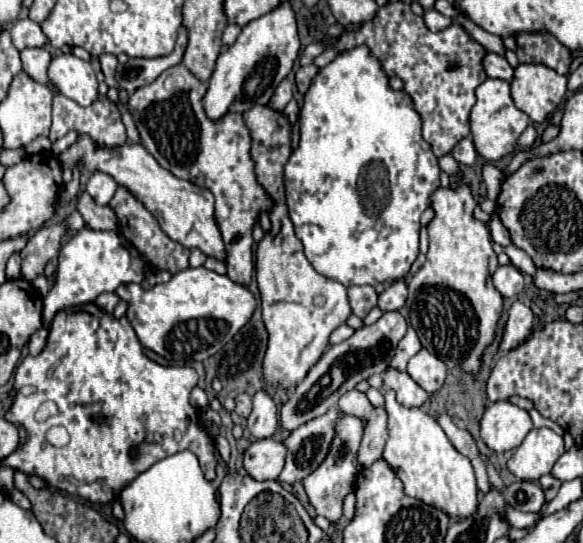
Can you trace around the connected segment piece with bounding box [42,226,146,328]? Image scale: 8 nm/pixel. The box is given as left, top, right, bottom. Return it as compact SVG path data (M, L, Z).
M84 226L60 248L56 284L44 298L44 310L42 310L44 326L48 328L52 324L54 314L62 308L94 302L102 292L114 292L120 284L128 282L140 284L144 280L144 268L146 264L140 258L138 250L132 248L132 244L128 244L122 236L118 236L118 232L112 230L102 232Z

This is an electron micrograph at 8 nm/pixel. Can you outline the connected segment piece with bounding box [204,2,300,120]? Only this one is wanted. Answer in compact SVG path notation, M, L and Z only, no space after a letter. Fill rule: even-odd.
M282 2L272 12L248 22L238 40L218 56L214 74L208 82L204 96L204 110L212 120L224 116L230 106L236 112L244 112L256 104L268 104L276 86L292 72L294 60L300 52L300 40L296 32L296 16L290 2Z

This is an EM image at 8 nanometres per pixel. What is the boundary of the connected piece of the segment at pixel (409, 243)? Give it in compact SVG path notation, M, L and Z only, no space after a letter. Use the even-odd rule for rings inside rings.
M356 46L338 54L330 64L320 68L314 76L308 92L304 94L304 104L300 108L300 146L292 152L286 168L284 168L284 182L286 182L286 206L296 228L296 236L304 244L306 258L326 278L332 278L340 284L356 286L356 284L370 284L376 286L380 282L396 282L402 280L408 272L412 262L418 256L418 232L420 232L420 216L430 206L430 196L440 186L440 166L438 158L434 156L430 144L422 138L422 120L414 108L412 98L402 90L392 90L388 84L388 76L382 70L380 60L370 52L368 46Z

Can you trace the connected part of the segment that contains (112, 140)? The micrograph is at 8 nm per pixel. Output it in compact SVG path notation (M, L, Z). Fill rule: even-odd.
M58 94L54 98L54 108L52 108L52 128L50 128L50 140L58 140L62 138L66 132L76 130L76 132L84 132L88 136L92 136L92 140L96 140L100 146L120 146L126 142L126 128L122 124L122 116L118 110L118 104L104 98L104 100L96 100L92 106L84 108L80 104L76 104L74 100L66 98L64 94Z

